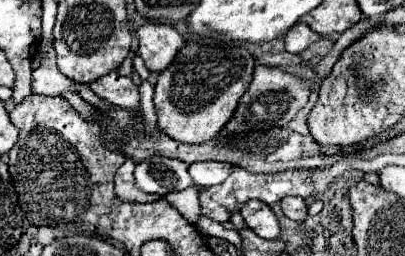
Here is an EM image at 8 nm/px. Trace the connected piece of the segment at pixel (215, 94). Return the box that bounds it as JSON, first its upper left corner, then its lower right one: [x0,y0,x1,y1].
[154,39,254,143]

